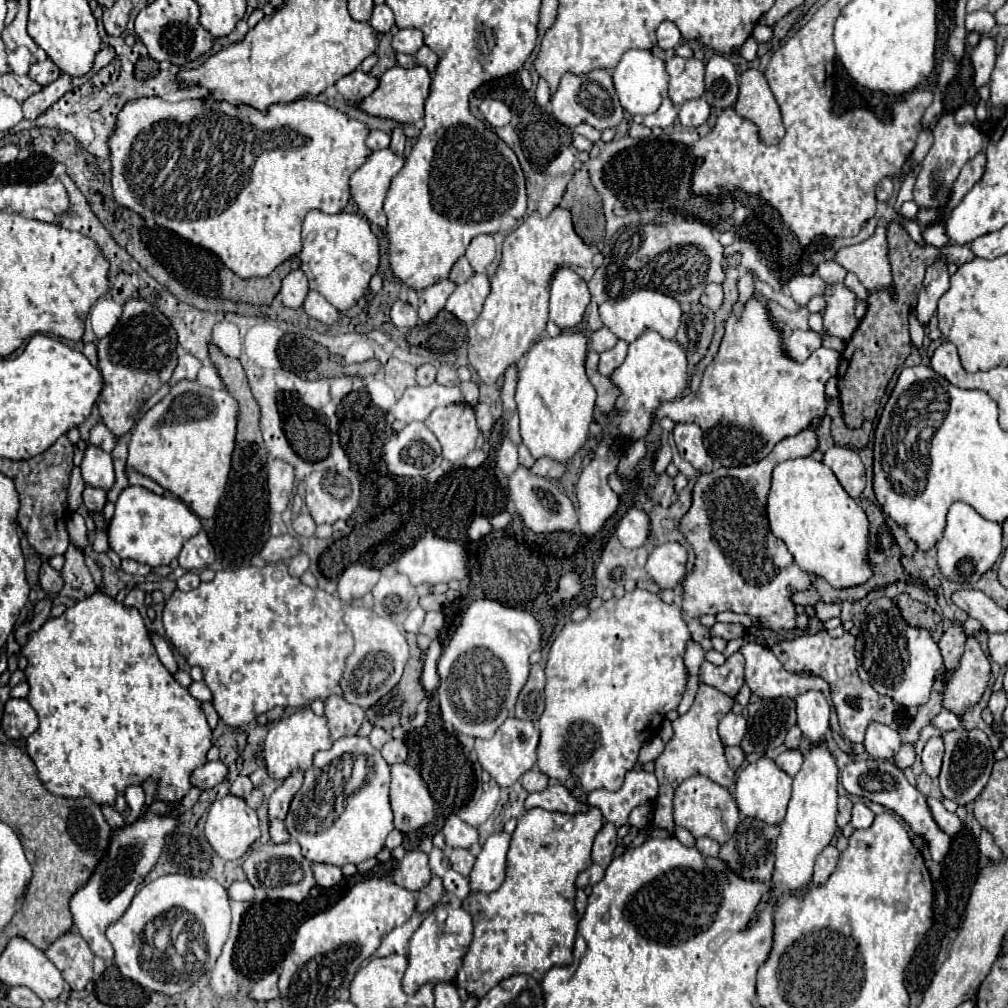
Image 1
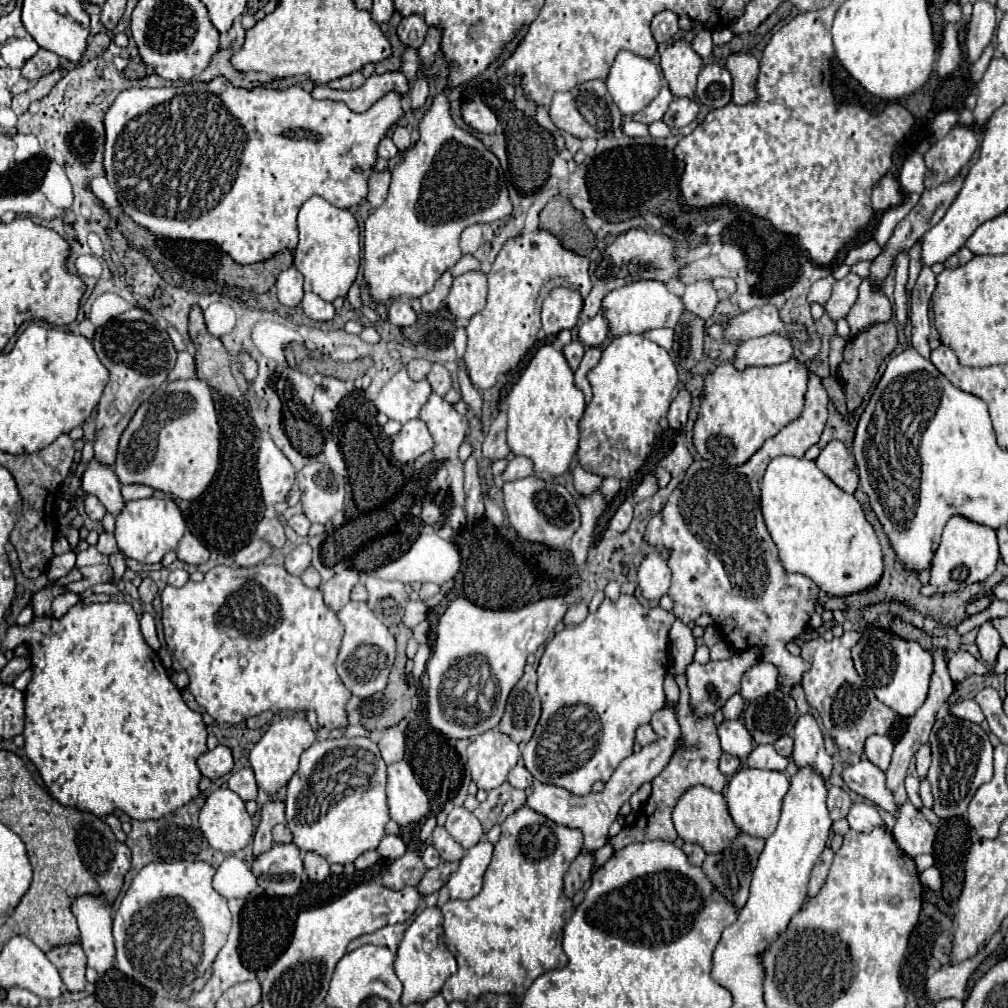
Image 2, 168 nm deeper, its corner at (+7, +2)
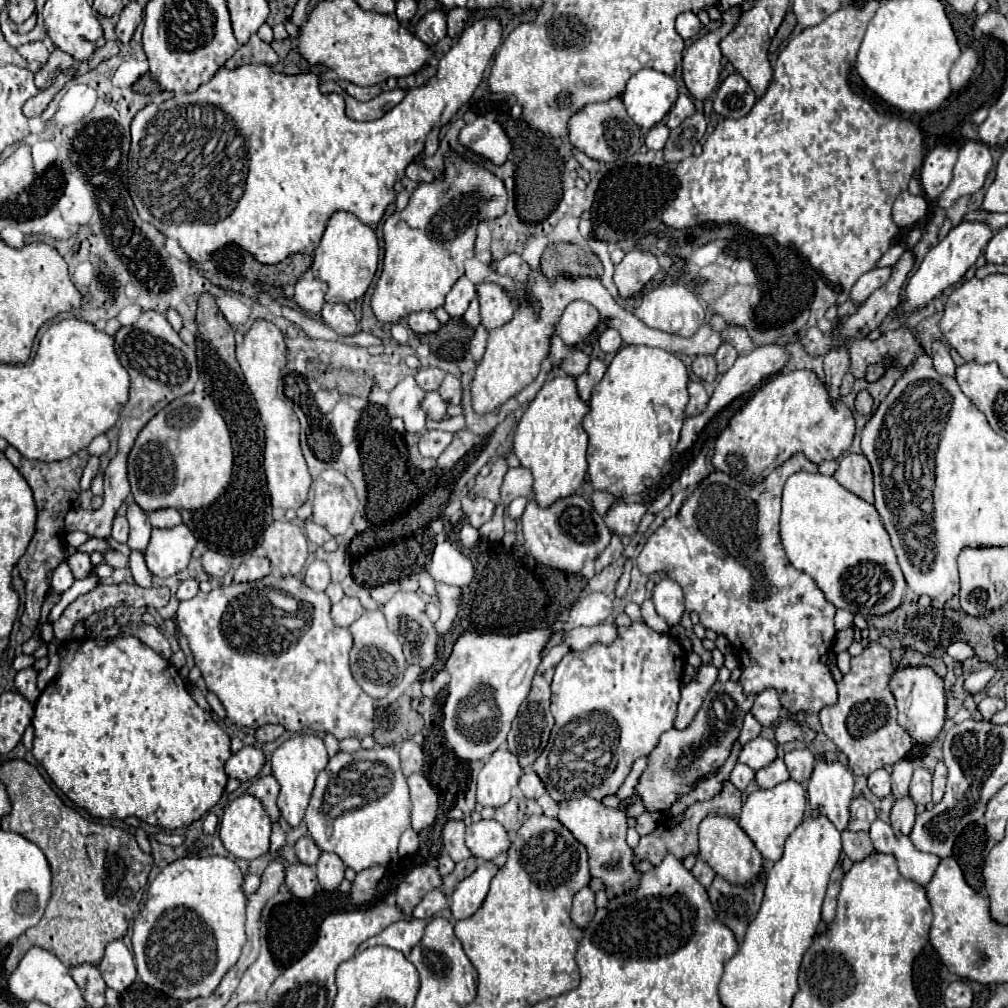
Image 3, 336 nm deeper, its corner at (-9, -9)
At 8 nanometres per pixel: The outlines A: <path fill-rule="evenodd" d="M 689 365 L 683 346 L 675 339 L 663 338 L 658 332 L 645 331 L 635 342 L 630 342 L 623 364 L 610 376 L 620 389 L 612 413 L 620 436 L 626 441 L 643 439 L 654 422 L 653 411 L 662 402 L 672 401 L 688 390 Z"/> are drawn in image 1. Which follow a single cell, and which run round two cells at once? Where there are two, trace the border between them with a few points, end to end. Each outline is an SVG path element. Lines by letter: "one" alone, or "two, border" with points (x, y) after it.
A: one

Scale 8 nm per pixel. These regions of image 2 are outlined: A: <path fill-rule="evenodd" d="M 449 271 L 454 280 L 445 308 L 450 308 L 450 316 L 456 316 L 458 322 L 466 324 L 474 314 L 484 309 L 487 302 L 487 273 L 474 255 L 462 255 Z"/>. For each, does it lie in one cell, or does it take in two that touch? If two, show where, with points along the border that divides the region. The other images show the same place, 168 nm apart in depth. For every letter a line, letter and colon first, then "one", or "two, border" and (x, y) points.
A: two, border (483, 269), (464, 271), (454, 277)

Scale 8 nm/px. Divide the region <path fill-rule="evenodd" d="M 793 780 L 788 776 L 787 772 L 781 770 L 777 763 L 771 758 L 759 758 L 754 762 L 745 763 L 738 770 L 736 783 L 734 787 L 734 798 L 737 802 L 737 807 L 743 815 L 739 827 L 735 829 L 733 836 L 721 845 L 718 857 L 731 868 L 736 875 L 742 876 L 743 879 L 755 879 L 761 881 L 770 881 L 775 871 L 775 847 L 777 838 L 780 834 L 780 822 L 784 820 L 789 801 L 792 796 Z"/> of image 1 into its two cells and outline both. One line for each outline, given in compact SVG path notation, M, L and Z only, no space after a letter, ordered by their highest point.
M759 758L754 762L745 763L738 770L734 787L734 798L737 807L744 817L757 818L767 824L780 824L786 816L792 796L793 780L787 772L781 770L771 758Z
M742 817L733 836L721 845L718 857L743 879L770 881L775 871L775 847L780 834L780 824L767 824L757 818Z

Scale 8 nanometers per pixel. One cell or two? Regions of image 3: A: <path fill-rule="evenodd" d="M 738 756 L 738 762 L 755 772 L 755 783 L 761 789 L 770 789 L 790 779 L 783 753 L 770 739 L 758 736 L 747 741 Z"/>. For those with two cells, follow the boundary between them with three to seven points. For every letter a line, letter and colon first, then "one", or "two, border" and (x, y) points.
A: two, border (781, 752), (768, 764), (754, 771)

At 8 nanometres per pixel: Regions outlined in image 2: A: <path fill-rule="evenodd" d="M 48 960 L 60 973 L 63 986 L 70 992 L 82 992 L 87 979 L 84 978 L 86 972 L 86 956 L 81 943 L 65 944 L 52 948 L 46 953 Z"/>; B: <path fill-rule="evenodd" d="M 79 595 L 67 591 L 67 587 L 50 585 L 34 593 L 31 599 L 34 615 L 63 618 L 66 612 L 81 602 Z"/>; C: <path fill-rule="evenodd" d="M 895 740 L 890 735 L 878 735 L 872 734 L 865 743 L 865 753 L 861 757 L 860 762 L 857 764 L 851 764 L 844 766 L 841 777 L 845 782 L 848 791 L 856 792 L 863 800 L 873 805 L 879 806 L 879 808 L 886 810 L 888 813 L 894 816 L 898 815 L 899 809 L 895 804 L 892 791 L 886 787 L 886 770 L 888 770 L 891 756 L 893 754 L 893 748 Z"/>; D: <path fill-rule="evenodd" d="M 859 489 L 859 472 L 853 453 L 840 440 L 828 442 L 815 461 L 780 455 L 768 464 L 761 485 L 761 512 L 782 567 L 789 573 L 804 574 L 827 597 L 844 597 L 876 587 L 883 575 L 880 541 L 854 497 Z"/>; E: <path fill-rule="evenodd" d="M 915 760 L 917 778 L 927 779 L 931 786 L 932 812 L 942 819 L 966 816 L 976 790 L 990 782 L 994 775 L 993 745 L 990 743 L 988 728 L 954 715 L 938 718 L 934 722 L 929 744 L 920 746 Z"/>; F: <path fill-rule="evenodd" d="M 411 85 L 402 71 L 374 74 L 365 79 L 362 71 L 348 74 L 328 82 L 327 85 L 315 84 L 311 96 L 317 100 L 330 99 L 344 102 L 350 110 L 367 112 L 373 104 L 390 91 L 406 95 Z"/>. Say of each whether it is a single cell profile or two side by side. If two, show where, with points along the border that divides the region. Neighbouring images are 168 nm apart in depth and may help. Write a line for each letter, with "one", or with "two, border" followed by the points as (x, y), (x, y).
A: one
B: two, border (67, 591), (60, 594), (51, 603), (50, 609), (53, 616)
C: two, border (864, 756), (875, 764), (885, 772)
D: two, border (815, 461), (837, 485), (848, 493), (853, 494)
E: two, border (929, 744), (931, 759), (927, 769), (927, 778)
F: two, border (365, 79), (354, 89), (333, 88), (327, 85)

